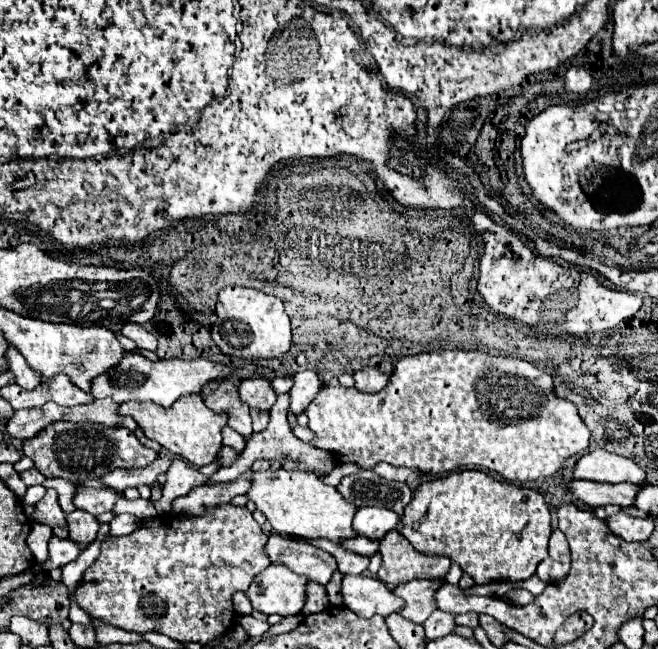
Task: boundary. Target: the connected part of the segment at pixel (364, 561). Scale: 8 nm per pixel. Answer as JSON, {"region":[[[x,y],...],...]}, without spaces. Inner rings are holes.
{"region":[[[305,540],[305,542],[333,554],[335,560],[339,562],[341,574],[367,574],[367,568],[369,568],[369,558],[367,556],[355,554],[353,550],[347,550],[339,544],[331,544],[329,540]]]}

